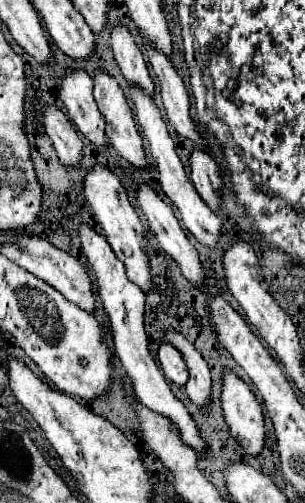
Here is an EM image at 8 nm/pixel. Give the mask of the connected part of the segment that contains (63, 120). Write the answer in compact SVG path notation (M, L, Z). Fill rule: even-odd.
M47 104L43 108L43 126L47 136L53 140L59 160L69 166L79 164L83 142L79 140L77 130L73 128L71 120L63 114L63 110L55 104Z

